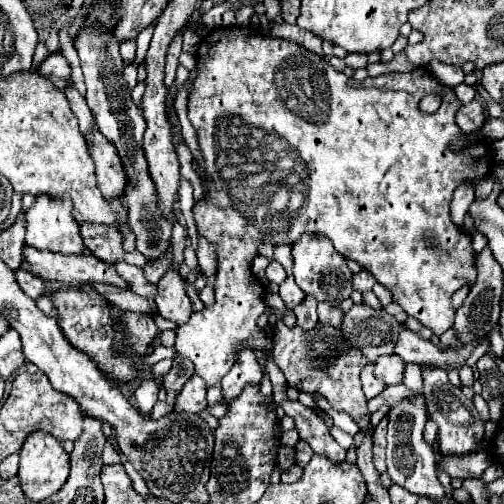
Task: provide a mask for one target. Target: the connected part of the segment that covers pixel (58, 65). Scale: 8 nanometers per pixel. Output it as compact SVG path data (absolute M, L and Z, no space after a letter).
M49 54L37 68L37 72L45 78L69 78L71 68L61 54Z

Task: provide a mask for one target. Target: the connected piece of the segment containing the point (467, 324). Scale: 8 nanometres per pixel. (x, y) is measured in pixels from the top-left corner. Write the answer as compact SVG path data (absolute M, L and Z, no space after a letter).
M487 246L477 256L477 284L469 290L469 296L465 298L463 306L455 314L455 326L453 328L455 328L455 332L463 344L475 340L477 336L489 334L489 330L493 330L497 326L501 292L503 292L503 268L497 264L497 260L493 258L493 252Z

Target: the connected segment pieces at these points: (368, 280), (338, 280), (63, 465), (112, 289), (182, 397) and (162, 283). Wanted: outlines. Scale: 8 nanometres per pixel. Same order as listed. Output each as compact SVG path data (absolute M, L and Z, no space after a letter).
M361 270L359 274L353 276L353 288L359 290L359 292L367 292L367 290L371 290L373 284L375 284L375 278L373 278L367 270Z
M303 234L295 244L293 244L293 276L299 288L305 294L311 294L319 302L331 302L339 304L345 298L351 296L351 270L345 264L345 258L333 248L333 242L327 236L321 234Z
M45 432L29 434L19 456L21 456L19 478L21 478L23 492L29 500L41 502L41 500L49 498L51 494L55 494L65 484L65 480L69 476L69 454L63 450L61 442L57 438L53 438L51 434L45 434Z
M91 284L95 288L95 292L99 292L107 302L123 308L123 310L131 310L131 312L139 312L139 314L145 314L149 312L151 314L151 306L145 298L137 296L135 292L131 292L131 288L119 288L119 286L109 286L109 284Z
M193 374L185 382L181 394L177 396L173 410L175 412L187 412L187 414L199 414L205 408L207 408L207 402L205 402L205 382L201 382L201 378L197 378L197 374Z
M167 270L157 284L157 308L159 314L177 324L185 324L191 316L191 302L187 296L187 280L177 270Z

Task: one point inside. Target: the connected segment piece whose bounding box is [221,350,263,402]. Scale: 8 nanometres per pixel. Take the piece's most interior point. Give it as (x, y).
(246, 371)

